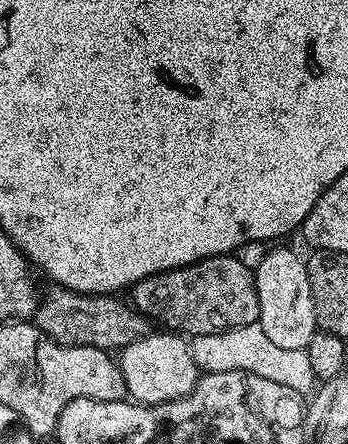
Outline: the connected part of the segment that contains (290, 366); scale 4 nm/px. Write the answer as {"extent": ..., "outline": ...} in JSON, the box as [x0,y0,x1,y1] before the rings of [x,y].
{"extent":[189,323,316,395],"outline":[[[257,323],[225,329],[222,333],[200,335],[189,342],[189,347],[192,359],[202,373],[248,371],[252,375],[264,375],[264,379],[272,379],[272,383],[284,383],[284,387],[292,387],[292,391],[303,395],[309,394],[316,385],[306,350],[289,349],[272,343]]]}

